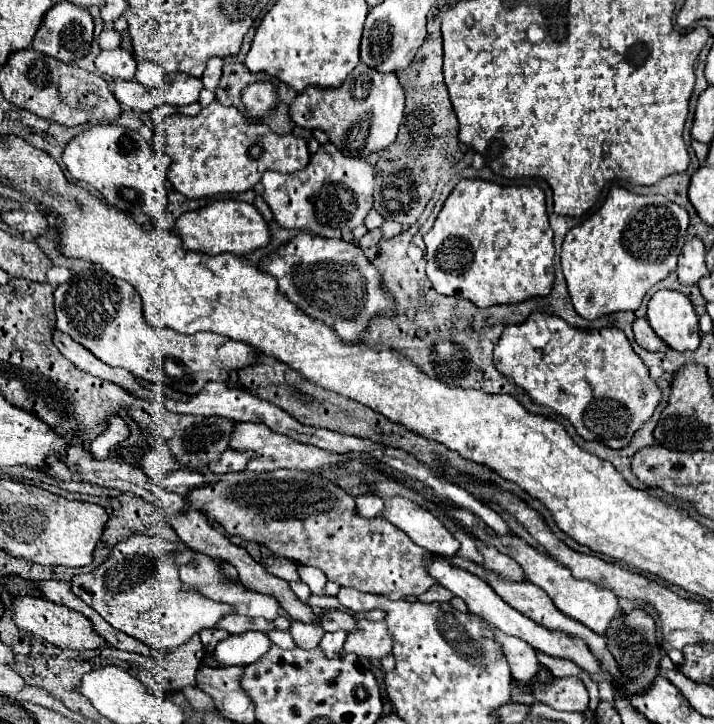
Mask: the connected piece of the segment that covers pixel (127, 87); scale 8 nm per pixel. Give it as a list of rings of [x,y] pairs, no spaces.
[[[136,79],[114,81],[114,95],[122,105],[122,109],[134,111],[134,113],[154,111],[158,105],[162,105],[162,97],[164,97],[160,89],[148,89],[140,85]]]

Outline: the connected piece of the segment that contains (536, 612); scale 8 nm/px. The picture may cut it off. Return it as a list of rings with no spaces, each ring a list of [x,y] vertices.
[[[452,557],[450,563],[452,563],[454,567],[460,567],[460,569],[464,569],[464,571],[468,571],[468,573],[474,573],[474,575],[480,577],[482,581],[486,581],[486,583],[488,583],[488,585],[490,585],[490,587],[492,587],[492,589],[494,589],[494,591],[496,591],[496,593],[498,593],[510,607],[514,607],[514,609],[520,611],[522,615],[530,617],[532,621],[536,621],[536,623],[540,623],[540,625],[544,625],[544,627],[548,627],[548,629],[560,629],[560,631],[564,631],[564,633],[568,633],[568,635],[572,635],[572,637],[580,637],[580,639],[584,639],[584,641],[592,647],[592,653],[596,655],[596,659],[608,667],[608,671],[610,671],[612,677],[616,677],[616,673],[620,673],[620,669],[618,669],[614,657],[610,655],[610,651],[608,651],[608,647],[606,647],[606,639],[604,639],[602,635],[592,633],[590,629],[586,629],[586,627],[580,625],[578,621],[566,617],[564,613],[560,613],[560,611],[554,607],[552,599],[550,599],[542,589],[538,589],[536,585],[532,585],[530,581],[520,581],[520,583],[518,583],[518,581],[500,579],[496,573],[492,573],[492,571],[484,569],[482,565],[476,565],[476,563],[468,561],[468,559],[462,559],[462,557]]]

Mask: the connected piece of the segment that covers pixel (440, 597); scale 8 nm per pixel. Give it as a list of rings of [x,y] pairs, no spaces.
[[[434,585],[432,589],[428,589],[424,595],[420,595],[420,601],[424,603],[434,603],[434,601],[450,601],[454,599],[454,593],[448,591],[446,587],[442,585]]]

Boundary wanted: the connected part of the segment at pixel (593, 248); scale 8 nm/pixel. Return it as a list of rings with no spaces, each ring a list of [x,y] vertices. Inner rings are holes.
[[[612,187],[604,205],[584,223],[572,227],[562,245],[562,271],[568,283],[570,299],[576,313],[588,321],[616,313],[636,311],[652,285],[666,279],[676,269],[678,255],[688,239],[688,213],[684,207],[668,201],[664,195],[636,195],[624,187]]]

